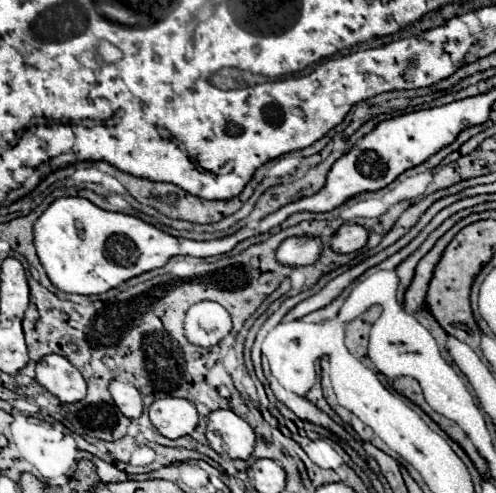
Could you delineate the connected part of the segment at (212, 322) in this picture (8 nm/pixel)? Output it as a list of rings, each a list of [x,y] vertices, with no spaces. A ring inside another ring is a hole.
[[[218,302],[194,304],[184,320],[186,338],[198,346],[214,346],[232,330],[230,314]]]

